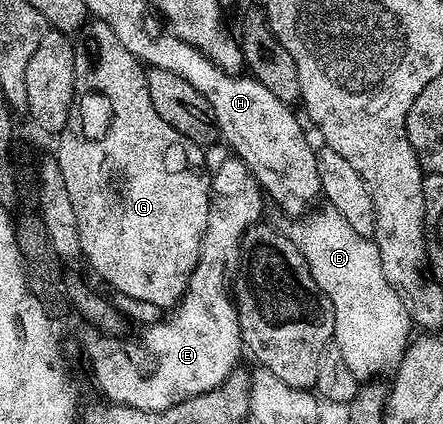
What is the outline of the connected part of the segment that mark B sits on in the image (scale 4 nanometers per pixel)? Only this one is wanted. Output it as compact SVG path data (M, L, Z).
M321 206L321 210L313 209L293 221L296 223L290 229L292 243L302 252L324 295L332 301L334 344L342 352L342 360L346 360L350 372L354 372L357 380L376 380L380 378L379 374L391 375L400 363L400 357L408 351L408 343L414 334L412 317L406 312L406 304L398 300L398 292L390 288L386 272L382 272L382 260L378 256L375 241L366 236L358 236L358 232L354 232L354 228L350 228L350 224L338 216L333 206Z

